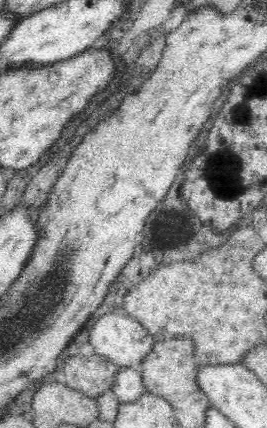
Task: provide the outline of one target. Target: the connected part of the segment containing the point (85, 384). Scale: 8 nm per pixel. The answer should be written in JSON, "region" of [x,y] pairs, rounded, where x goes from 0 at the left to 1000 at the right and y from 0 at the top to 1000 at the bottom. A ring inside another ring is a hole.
{"region":[[[307,827],[243,839],[236,869],[247,895],[270,909],[292,909],[318,928],[363,935],[367,923],[416,911],[434,869],[449,855],[371,834]]]}

